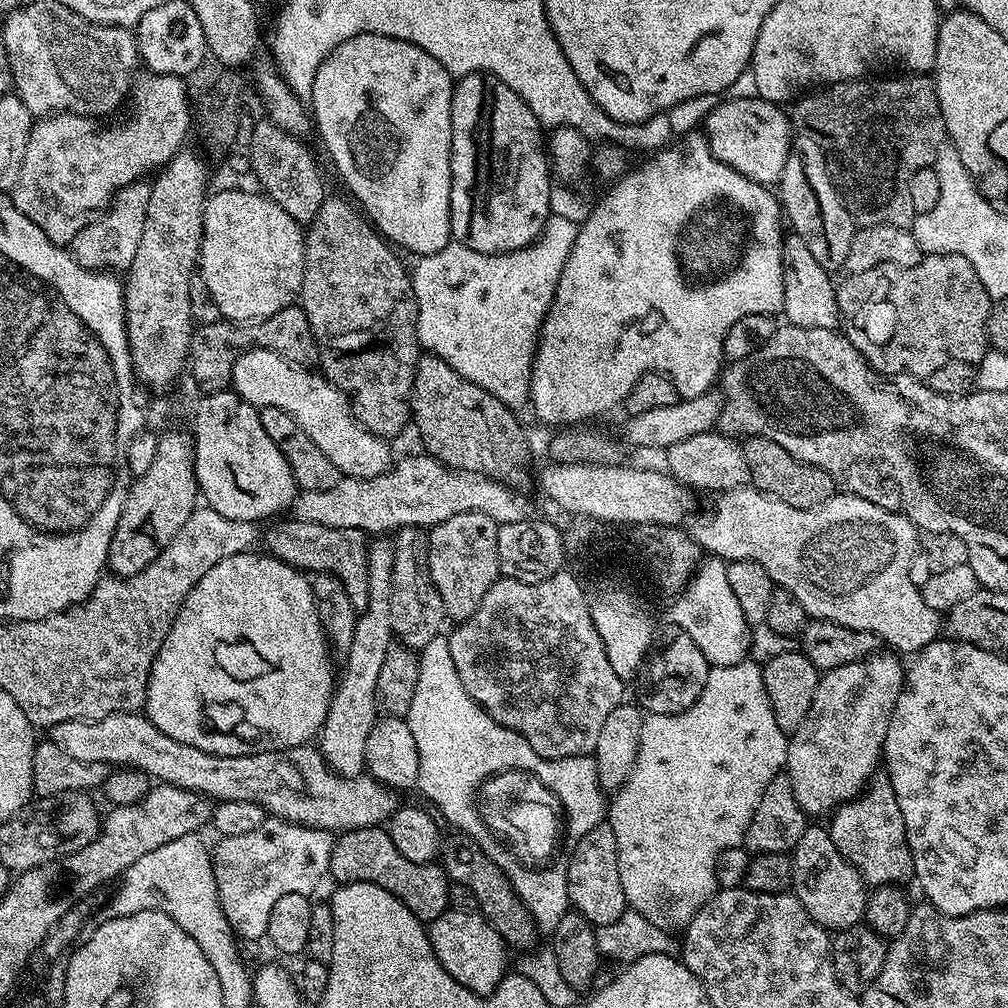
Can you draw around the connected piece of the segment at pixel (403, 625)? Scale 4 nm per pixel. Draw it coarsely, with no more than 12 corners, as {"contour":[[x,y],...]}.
{"contour":[[420,526],[399,529],[390,622],[422,650],[446,621]]}

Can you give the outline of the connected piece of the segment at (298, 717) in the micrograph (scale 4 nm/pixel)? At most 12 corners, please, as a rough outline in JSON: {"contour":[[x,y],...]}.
{"contour":[[202,574],[143,711],[186,746],[309,743],[334,691],[311,579]]}

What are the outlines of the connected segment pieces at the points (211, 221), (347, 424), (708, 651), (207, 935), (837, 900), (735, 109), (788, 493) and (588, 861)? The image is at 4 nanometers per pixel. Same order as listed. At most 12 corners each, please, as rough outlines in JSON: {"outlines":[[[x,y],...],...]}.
{"outlines":[[[263,191],[204,201],[198,272],[229,322],[299,297],[306,236]],[[265,348],[232,364],[231,387],[278,406],[344,476],[390,467],[389,441],[344,393]],[[707,557],[672,616],[709,665],[747,659],[751,625]],[[195,832],[127,868],[109,917],[165,912],[206,954],[228,1004],[228,934]],[[805,827],[791,895],[825,930],[861,923],[869,889],[827,827]],[[759,96],[719,101],[702,135],[726,166],[779,185],[794,128]],[[770,438],[743,446],[751,487],[795,508],[837,495],[826,470]],[[606,822],[571,845],[568,902],[593,926],[628,908]]]}

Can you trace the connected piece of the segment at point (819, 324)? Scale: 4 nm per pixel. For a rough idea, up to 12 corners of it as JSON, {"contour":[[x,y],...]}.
{"contour":[[784,238],[784,307],[794,328],[840,324],[829,269]]}

